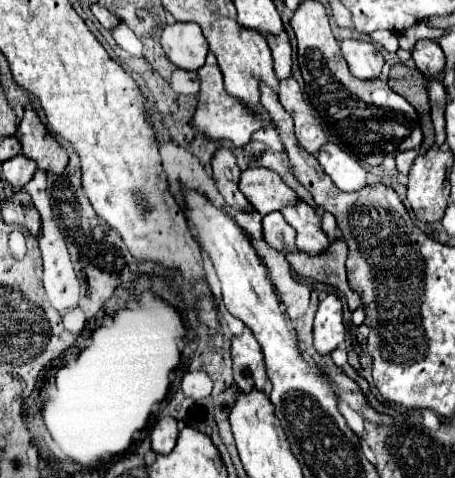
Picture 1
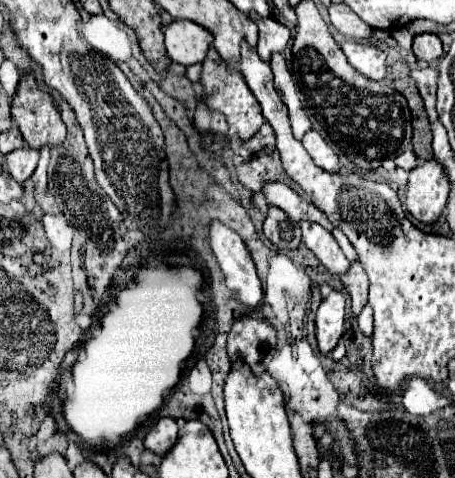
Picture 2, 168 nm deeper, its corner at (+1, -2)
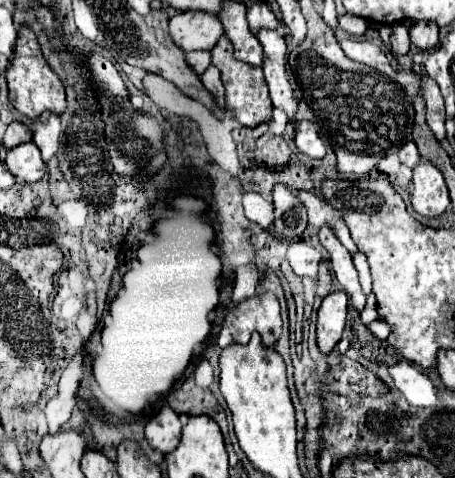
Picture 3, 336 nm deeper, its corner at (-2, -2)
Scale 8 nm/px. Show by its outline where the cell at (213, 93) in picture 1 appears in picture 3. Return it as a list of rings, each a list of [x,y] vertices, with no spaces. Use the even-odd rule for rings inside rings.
[[[226,35],[220,37],[220,41],[212,49],[212,63],[222,73],[222,83],[226,87],[226,105],[232,111],[232,117],[236,121],[240,121],[244,127],[258,127],[260,123],[272,119],[272,101],[268,95],[268,85],[264,83],[264,77],[262,77],[262,69],[254,69],[252,65],[238,61],[234,57],[234,49]]]

